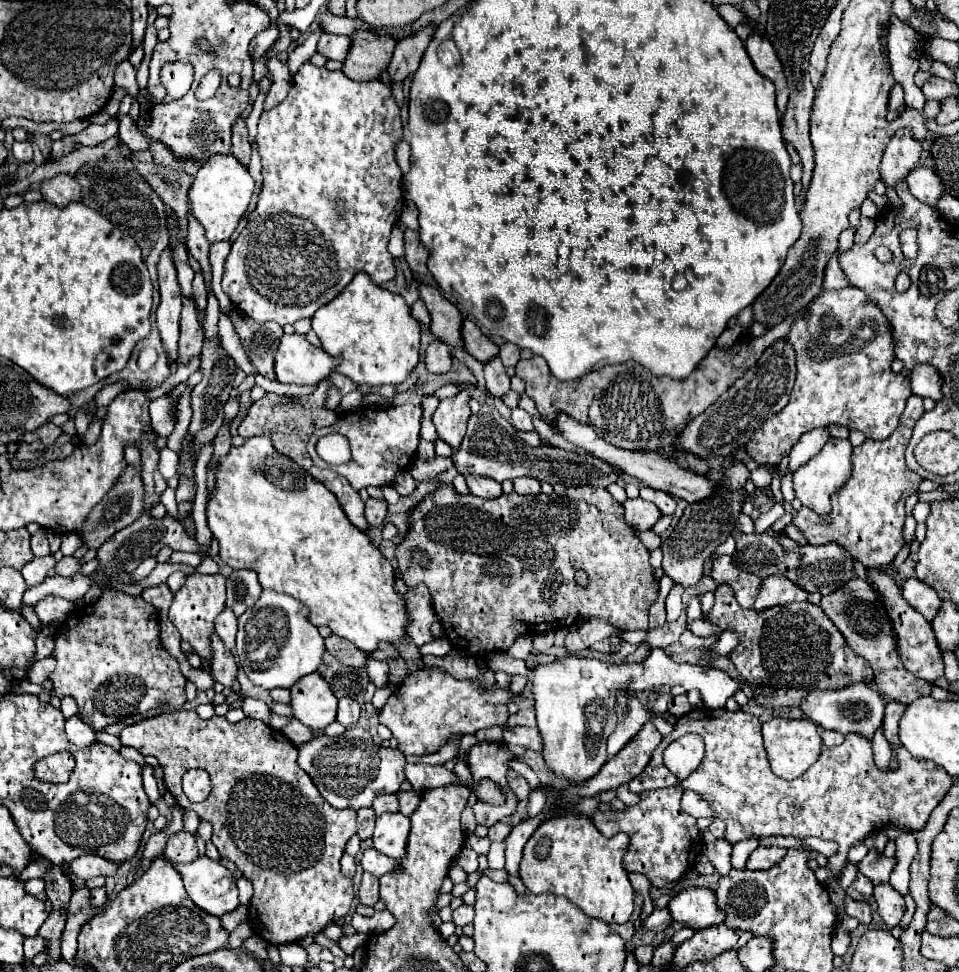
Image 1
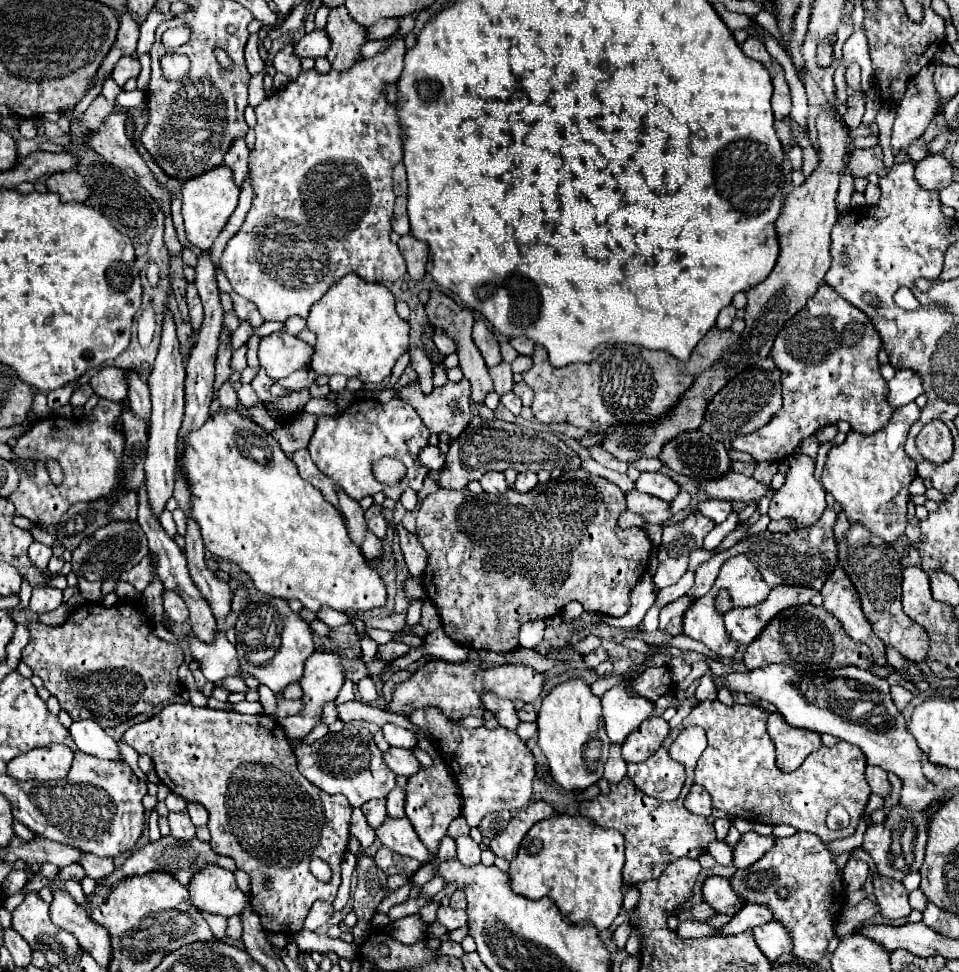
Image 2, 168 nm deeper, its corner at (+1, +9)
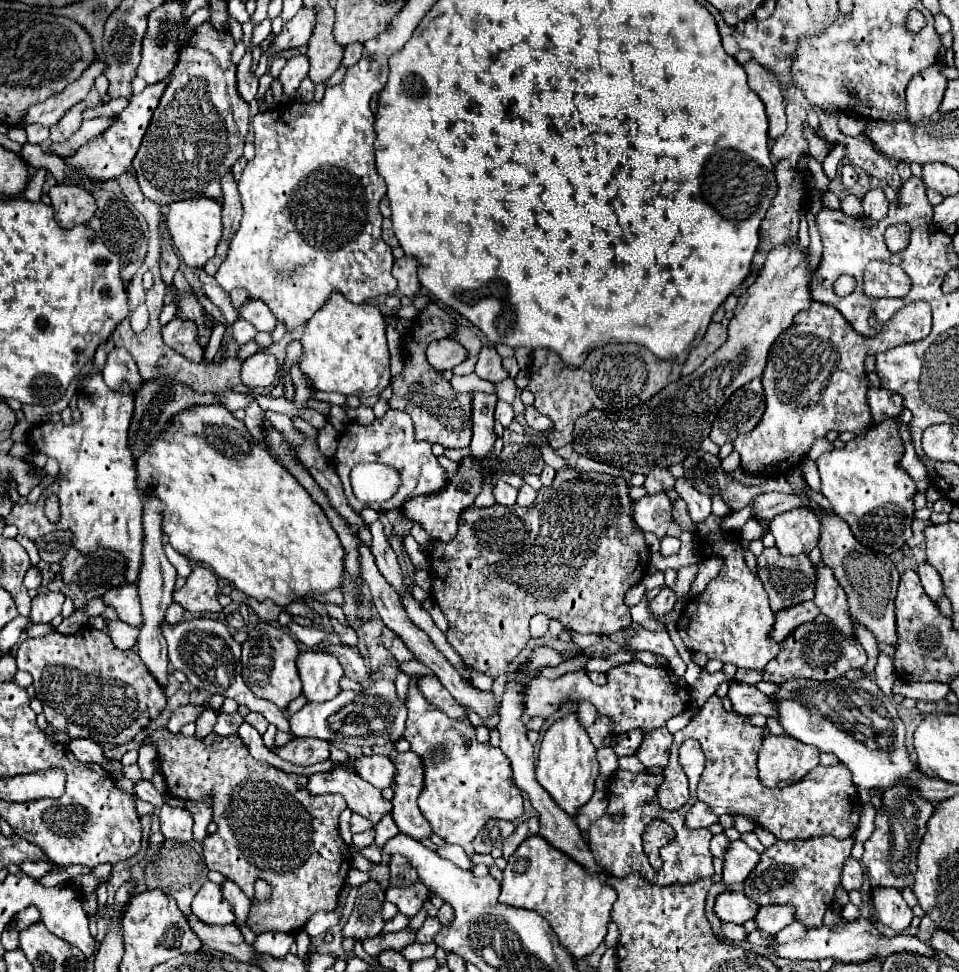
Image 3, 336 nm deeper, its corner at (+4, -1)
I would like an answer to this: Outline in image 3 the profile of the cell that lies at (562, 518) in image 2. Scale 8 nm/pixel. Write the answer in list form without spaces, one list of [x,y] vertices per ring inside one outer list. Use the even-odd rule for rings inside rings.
[[[563,468],[551,486],[539,490],[539,504],[529,508],[517,504],[467,508],[461,514],[457,538],[449,544],[433,544],[429,574],[433,580],[431,596],[449,620],[449,644],[469,668],[497,678],[525,648],[529,620],[537,612],[559,620],[579,634],[609,636],[631,626],[631,614],[623,596],[631,586],[639,584],[647,566],[649,546],[643,540],[643,532],[633,522],[633,502],[629,498],[627,480],[611,474]],[[501,596],[509,596],[509,602],[503,604]]]

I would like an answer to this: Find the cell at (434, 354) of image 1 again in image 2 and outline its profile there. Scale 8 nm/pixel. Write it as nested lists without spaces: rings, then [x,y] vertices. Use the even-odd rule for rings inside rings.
[[[436,328],[436,330],[434,330],[432,340],[434,340],[434,346],[438,348],[438,352],[440,352],[440,354],[448,356],[448,354],[456,352],[456,344],[454,344],[454,340],[452,340],[446,332],[442,332],[440,328]]]

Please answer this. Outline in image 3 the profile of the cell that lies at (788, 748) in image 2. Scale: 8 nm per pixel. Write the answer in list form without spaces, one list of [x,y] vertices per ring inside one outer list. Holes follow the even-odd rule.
[[[769,734],[763,738],[757,754],[759,780],[767,788],[785,788],[797,784],[819,764],[817,754],[817,748],[797,742],[787,734]]]

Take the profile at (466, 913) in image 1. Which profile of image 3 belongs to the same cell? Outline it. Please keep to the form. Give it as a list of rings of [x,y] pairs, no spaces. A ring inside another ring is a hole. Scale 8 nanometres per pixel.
[[[427,918],[427,920],[423,922],[423,926],[417,930],[417,934],[415,934],[415,942],[421,942],[421,944],[431,942],[439,928],[441,928],[441,924],[439,924],[437,918]]]

